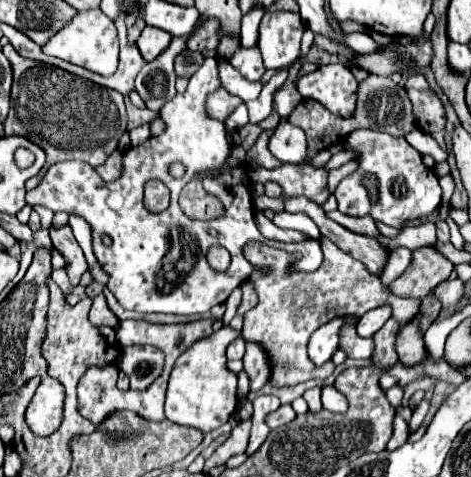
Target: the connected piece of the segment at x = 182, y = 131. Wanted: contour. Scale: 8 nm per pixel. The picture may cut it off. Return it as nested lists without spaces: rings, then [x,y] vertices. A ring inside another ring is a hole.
[[[205,59],[203,65],[199,67],[199,71],[189,79],[189,87],[185,93],[177,93],[161,111],[159,115],[163,117],[165,123],[165,131],[157,137],[149,137],[143,145],[139,147],[131,147],[125,151],[125,169],[123,175],[117,181],[105,183],[97,171],[93,167],[89,167],[83,161],[63,161],[63,163],[55,163],[45,177],[41,179],[41,183],[27,191],[27,203],[29,205],[43,205],[51,211],[67,211],[71,215],[79,215],[83,217],[91,227],[93,227],[93,251],[95,257],[99,261],[99,265],[103,267],[103,271],[109,275],[107,281],[107,289],[117,297],[117,301],[121,303],[121,307],[131,309],[131,311],[139,311],[139,313],[173,313],[173,315],[199,315],[199,313],[207,313],[211,307],[225,303],[227,297],[231,295],[231,291],[235,287],[239,287],[253,271],[251,263],[247,263],[247,259],[243,257],[243,245],[249,241],[263,241],[269,247],[287,251],[287,253],[299,253],[301,257],[293,263],[295,271],[303,271],[303,273],[311,273],[317,271],[317,267],[323,263],[323,253],[321,253],[321,245],[315,239],[303,241],[303,243],[281,243],[281,241],[271,241],[265,239],[257,225],[255,225],[255,215],[253,215],[253,207],[251,207],[251,195],[249,193],[235,193],[237,191],[237,183],[231,179],[231,169],[225,169],[225,161],[227,161],[227,137],[225,137],[225,125],[221,125],[215,119],[207,119],[205,113],[205,99],[211,91],[217,91],[221,87],[219,83],[219,75],[217,75],[217,59]],[[171,163],[181,163],[185,167],[185,175],[181,179],[175,179],[169,175],[169,165]],[[221,169],[219,177],[203,177],[203,189],[217,197],[223,203],[225,213],[217,219],[211,221],[197,221],[197,219],[189,219],[177,199],[181,189],[193,179],[195,173],[207,173],[207,171],[217,171]],[[149,179],[159,179],[163,181],[169,191],[171,191],[171,205],[161,211],[161,213],[149,213],[143,207],[143,185]],[[213,227],[217,229],[217,239],[211,239],[211,235],[207,233],[207,229]],[[101,235],[109,235],[113,239],[113,243],[107,247],[101,243]],[[211,245],[221,245],[231,253],[231,267],[225,273],[215,273],[209,263],[207,263],[207,249]]]

